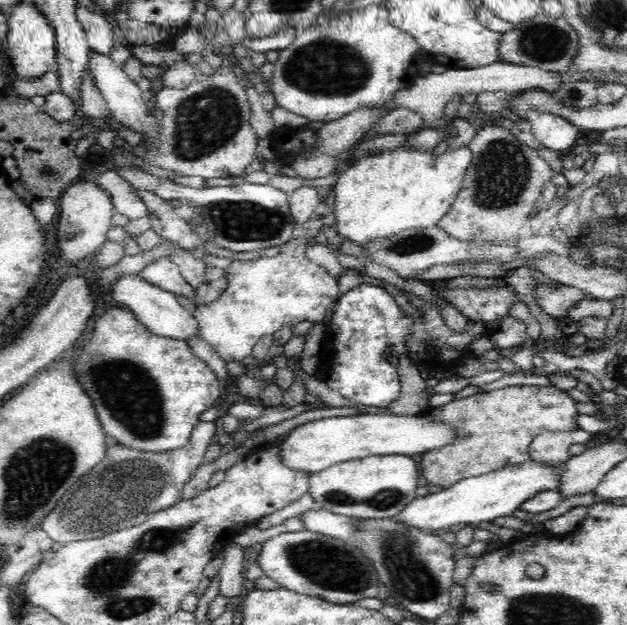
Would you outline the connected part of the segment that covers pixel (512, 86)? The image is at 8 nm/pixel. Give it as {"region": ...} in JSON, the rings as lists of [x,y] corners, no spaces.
{"region":[[[498,61],[484,67],[454,67],[448,68],[444,72],[433,71],[427,76],[419,75],[412,87],[396,91],[396,95],[390,98],[388,102],[395,109],[410,109],[410,111],[418,113],[422,117],[423,127],[443,131],[447,129],[442,120],[446,104],[455,97],[460,99],[466,94],[478,96],[485,92],[503,92],[511,96],[518,95],[522,91],[528,91],[528,89],[542,89],[554,94],[564,83],[558,72]]]}

